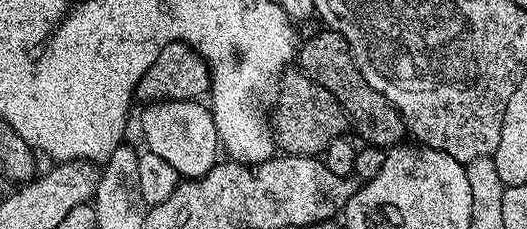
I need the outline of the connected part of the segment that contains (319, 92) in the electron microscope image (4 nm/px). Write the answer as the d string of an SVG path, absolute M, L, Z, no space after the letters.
M293 68L281 75L279 97L273 103L271 111L271 125L273 141L278 151L286 155L321 156L331 144L331 140L346 133L347 119L339 100L335 100L335 96L327 92L327 88L323 88L316 77Z

